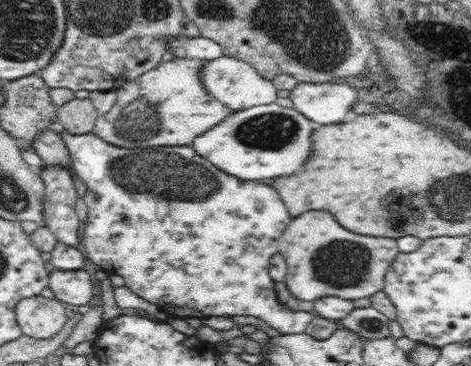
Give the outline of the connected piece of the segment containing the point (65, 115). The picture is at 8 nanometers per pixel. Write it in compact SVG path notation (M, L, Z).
M73 98L69 102L56 107L56 111L56 127L63 133L73 135L92 133L93 126L99 116L89 98Z

